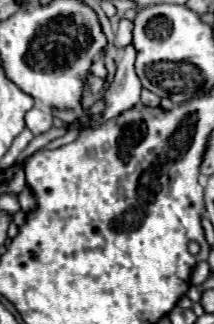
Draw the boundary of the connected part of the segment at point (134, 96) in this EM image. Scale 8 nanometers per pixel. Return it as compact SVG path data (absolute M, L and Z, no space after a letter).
M130 43L124 49L124 59L118 61L118 71L114 75L114 81L106 89L106 99L98 101L92 109L88 109L90 115L100 113L102 115L100 121L108 121L108 119L114 119L120 113L128 111L130 107L134 107L140 101L142 85L136 75L134 61L136 61L136 49Z

